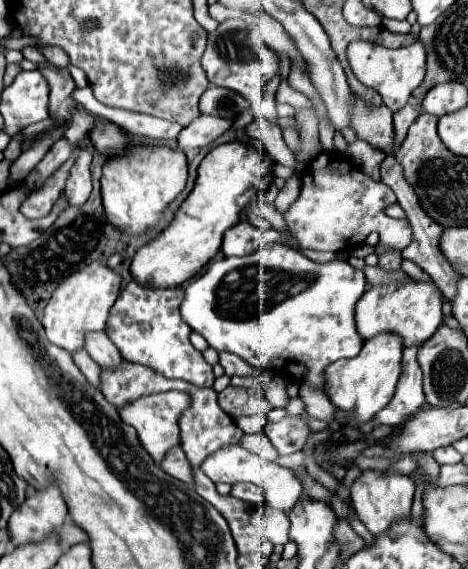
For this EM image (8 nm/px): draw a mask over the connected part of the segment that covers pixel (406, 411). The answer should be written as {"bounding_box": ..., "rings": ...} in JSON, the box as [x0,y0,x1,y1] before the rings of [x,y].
{"bounding_box":[374,348,424,426],"rings":[[[406,348],[402,358],[402,374],[392,400],[374,416],[378,424],[400,426],[424,404],[422,392],[422,370],[416,362],[418,348]]]}

